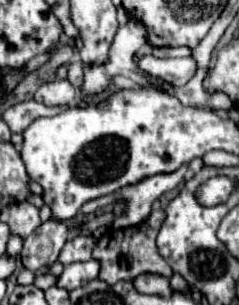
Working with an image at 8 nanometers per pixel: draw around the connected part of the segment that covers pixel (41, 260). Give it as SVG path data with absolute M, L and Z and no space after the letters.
M47 220L43 222L31 236L25 238L23 250L21 250L21 262L27 270L35 272L43 266L49 266L57 260L59 254L55 254L53 240L59 240L59 252L67 240L67 226L59 220Z

